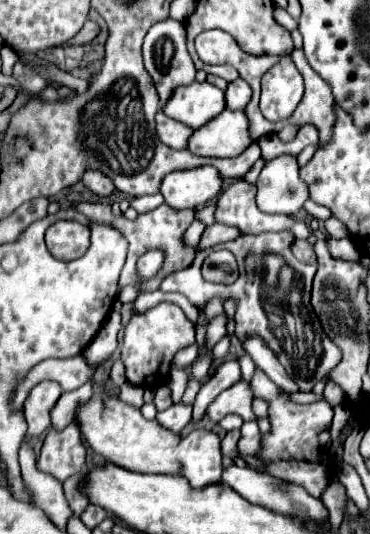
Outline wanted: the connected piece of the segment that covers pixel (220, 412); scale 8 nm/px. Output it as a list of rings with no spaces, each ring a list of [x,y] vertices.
[[[237,382],[231,388],[223,390],[207,408],[207,418],[217,424],[219,420],[223,420],[227,414],[239,414],[245,422],[253,420],[255,414],[251,412],[251,400],[253,394],[249,390],[247,382]]]

